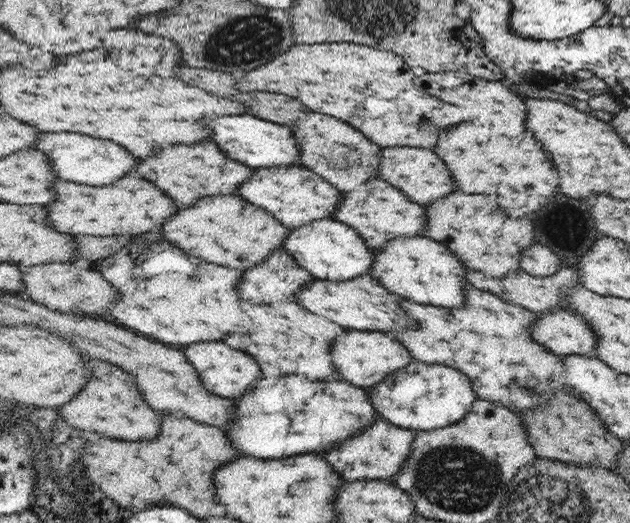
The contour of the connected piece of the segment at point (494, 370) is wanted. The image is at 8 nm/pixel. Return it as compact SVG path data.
M475 287L469 288L466 296L466 304L459 308L402 300L403 308L418 322L418 326L397 328L393 336L405 344L415 358L413 361L455 368L469 378L479 400L503 402L507 408L531 408L533 390L537 392L537 376L541 374L555 378L555 390L577 394L563 382L563 360L532 340L532 324L538 317L536 312Z

